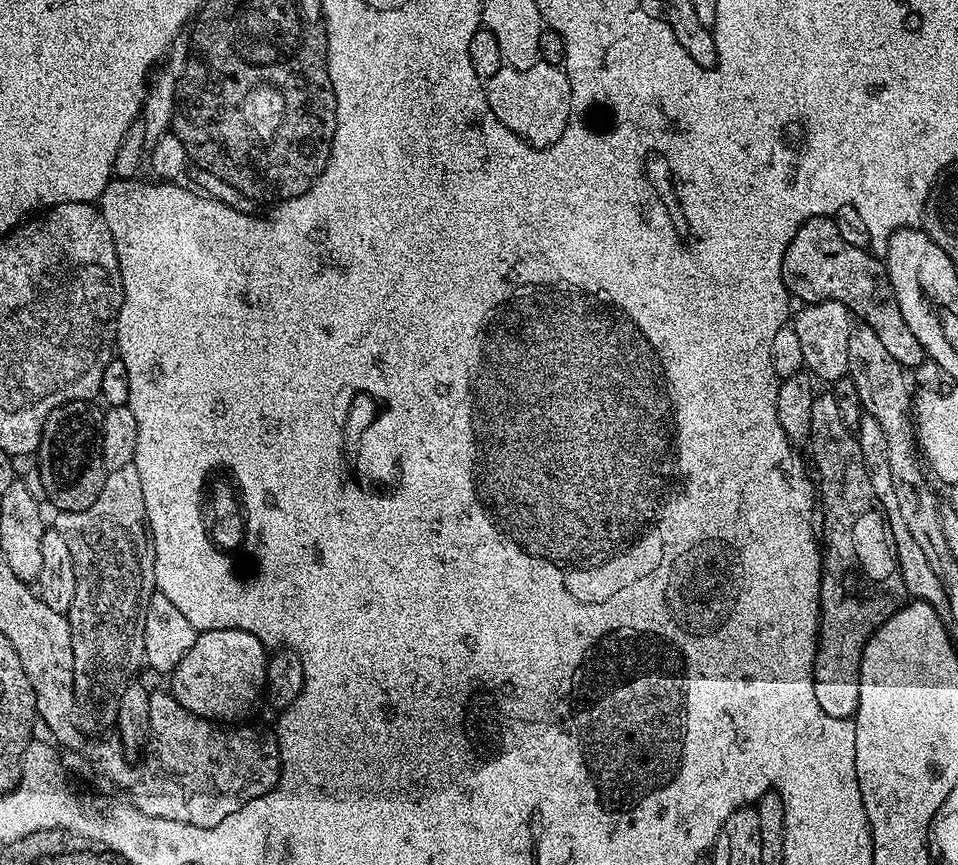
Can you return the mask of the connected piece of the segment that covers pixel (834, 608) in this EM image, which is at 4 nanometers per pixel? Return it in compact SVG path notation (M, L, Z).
M830 394L817 395L814 406L810 406L810 434L806 448L807 451L812 451L811 463L818 481L818 504L821 509L824 507L820 635L816 637L816 657L812 667L814 698L818 698L818 706L822 706L822 710L826 710L830 718L848 720L856 715L860 663L866 642L898 609L904 607L906 593L902 574L896 568L896 557L890 543L884 510L874 494L874 486L870 486L870 474L864 465L856 433L846 426L846 422L842 422L838 414L838 402Z

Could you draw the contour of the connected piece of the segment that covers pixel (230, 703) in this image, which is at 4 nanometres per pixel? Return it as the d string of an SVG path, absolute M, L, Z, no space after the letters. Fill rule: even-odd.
M210 630L199 633L186 658L170 673L170 691L179 704L204 720L232 726L244 722L265 695L268 657L262 642L246 630Z

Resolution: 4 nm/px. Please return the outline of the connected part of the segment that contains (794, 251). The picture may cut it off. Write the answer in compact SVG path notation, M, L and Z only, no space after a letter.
M821 214L798 226L782 258L782 278L789 293L804 304L817 304L823 300L842 302L857 321L881 334L892 332L890 347L894 362L905 369L911 370L925 363L924 347L918 338L914 338L914 330L906 326L902 310L898 310L898 298L894 298L885 261L868 248L850 246L850 242L845 242L842 234L838 234L838 226L831 215Z

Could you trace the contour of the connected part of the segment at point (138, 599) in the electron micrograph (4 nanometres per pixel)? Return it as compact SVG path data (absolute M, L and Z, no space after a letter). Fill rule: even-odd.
M135 463L122 466L122 470L108 472L104 478L102 494L86 506L86 510L77 512L56 512L54 526L58 534L62 534L66 546L70 550L70 558L74 558L74 602L66 613L68 625L70 626L70 638L74 646L74 690L76 691L76 702L81 709L89 708L100 720L105 720L108 726L115 725L116 709L120 703L120 695L127 690L128 685L133 683L136 671L145 667L144 659L144 627L146 626L146 606L150 602L152 593L157 591L156 579L154 578L154 554L152 553L152 541L148 531L148 515L146 514L146 498L142 498L142 478L138 478L138 470Z

